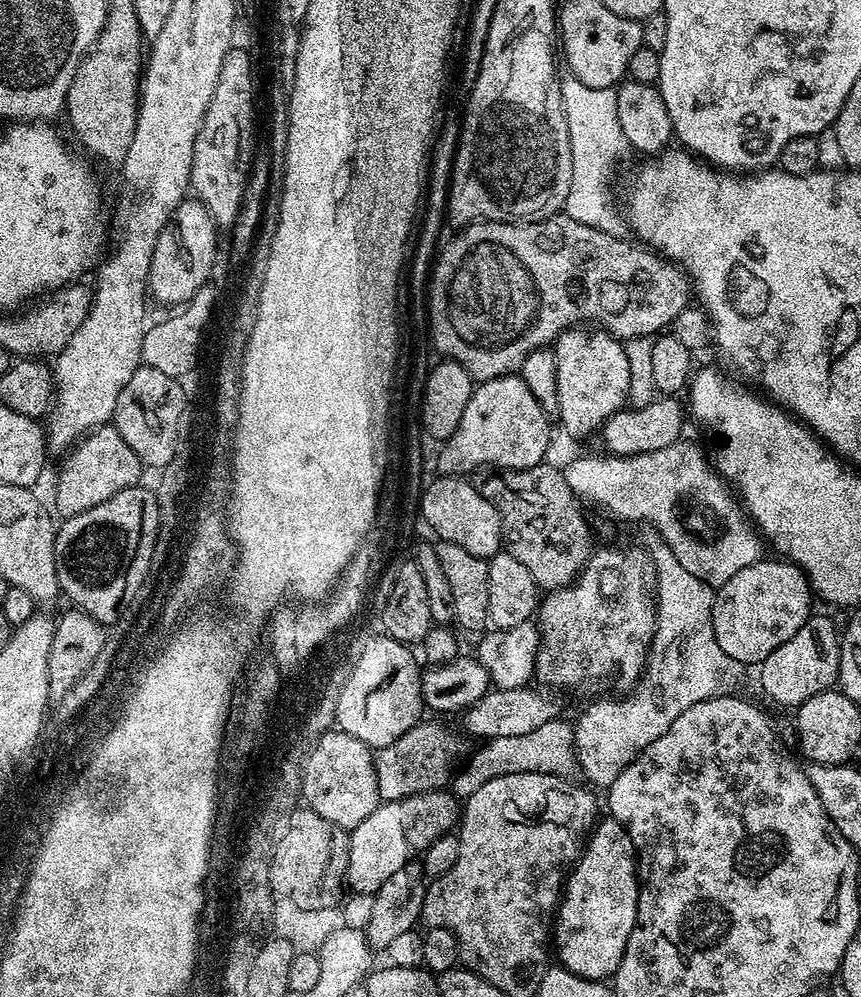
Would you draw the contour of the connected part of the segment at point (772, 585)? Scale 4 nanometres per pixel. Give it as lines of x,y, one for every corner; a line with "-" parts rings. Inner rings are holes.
760,558
755,564
746,566
724,585
715,589
716,601
712,607
714,638
718,638
718,646
722,646
722,650
726,650
730,658
734,658
739,664
745,666
751,666
751,664
758,666
763,660
770,658
770,654
778,650
782,642
790,642
790,638
794,638
794,634
802,630
802,626
814,612
812,608
814,593
808,585
808,578
804,571
783,559
771,559

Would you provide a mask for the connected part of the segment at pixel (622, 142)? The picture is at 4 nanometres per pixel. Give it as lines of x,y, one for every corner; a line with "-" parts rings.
565,75
560,82
560,89
562,90
562,108
563,114
566,118
566,126
568,127
568,137
570,138
570,154
572,155
572,173
570,174
570,194
566,194
566,202
564,203
562,212
563,215
574,218
574,222
582,222
586,226
594,226
603,232
610,232
613,234
619,233
621,224
622,228
622,212
616,209
616,200
612,197
612,175
616,172
616,163
620,160
620,155
629,147
627,138
623,136
621,123
618,122
617,110
617,94
613,88
590,88
582,82
578,82
575,76

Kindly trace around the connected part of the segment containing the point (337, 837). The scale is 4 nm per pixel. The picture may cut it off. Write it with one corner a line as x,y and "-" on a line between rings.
302,806
297,808
293,814
292,818
290,818
290,822
284,826
284,835
281,835
278,840
276,840
275,850
272,854
272,862
271,862
271,882
275,884
278,889
279,894
286,898
286,900
295,903
297,907
303,910
332,910
337,904
341,901
343,897
342,890
344,891
344,883
347,879
347,872
349,866
349,831
345,828
338,827
334,825
332,822
326,820
326,818
322,818
321,815
306,806

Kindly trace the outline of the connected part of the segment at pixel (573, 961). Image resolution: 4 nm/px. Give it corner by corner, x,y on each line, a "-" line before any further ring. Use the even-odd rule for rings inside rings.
611,818
601,819
593,827
579,860
572,865
562,889
562,895
554,917
554,956
559,967
567,972
578,974
587,980
607,981
615,977
618,966
622,962
622,954
626,950
626,942
630,938
630,930
636,925
638,910
638,861
636,847
630,842
630,834
622,826
622,822

